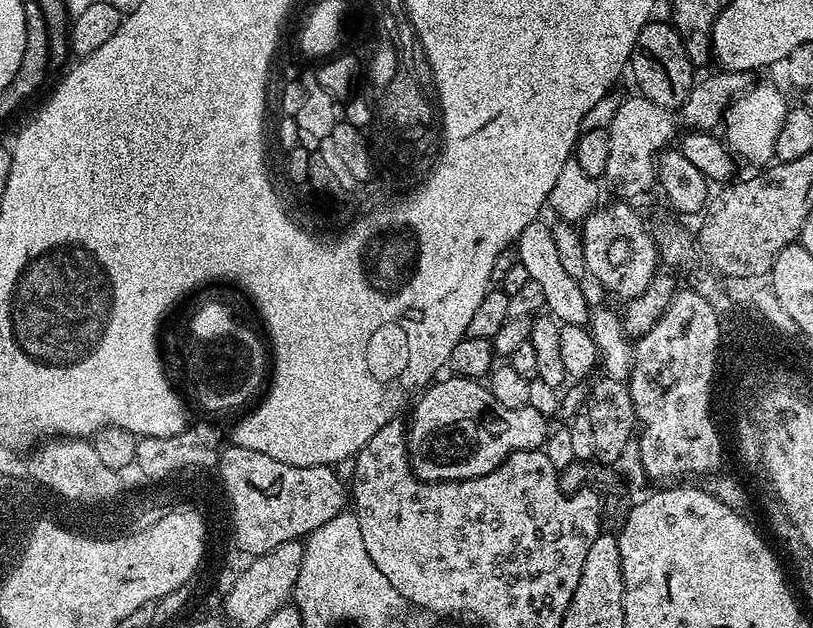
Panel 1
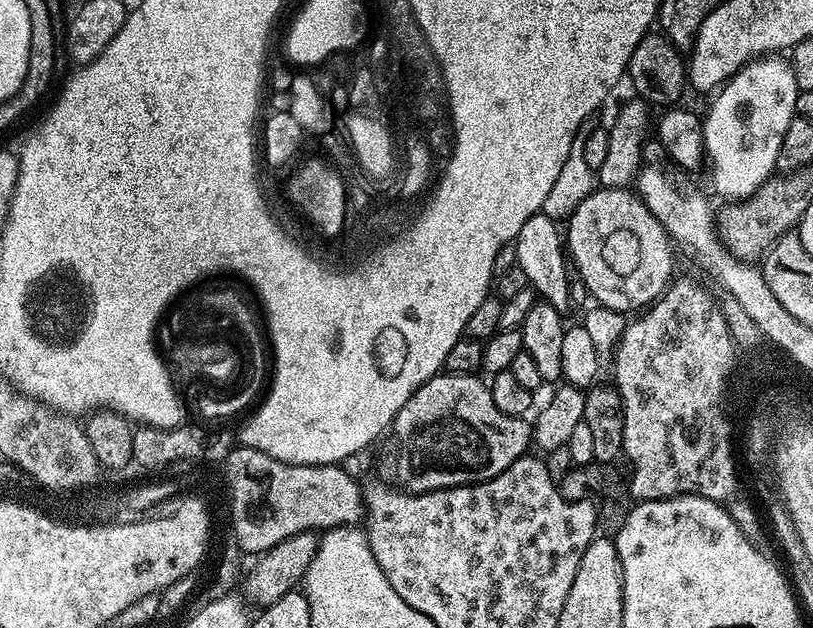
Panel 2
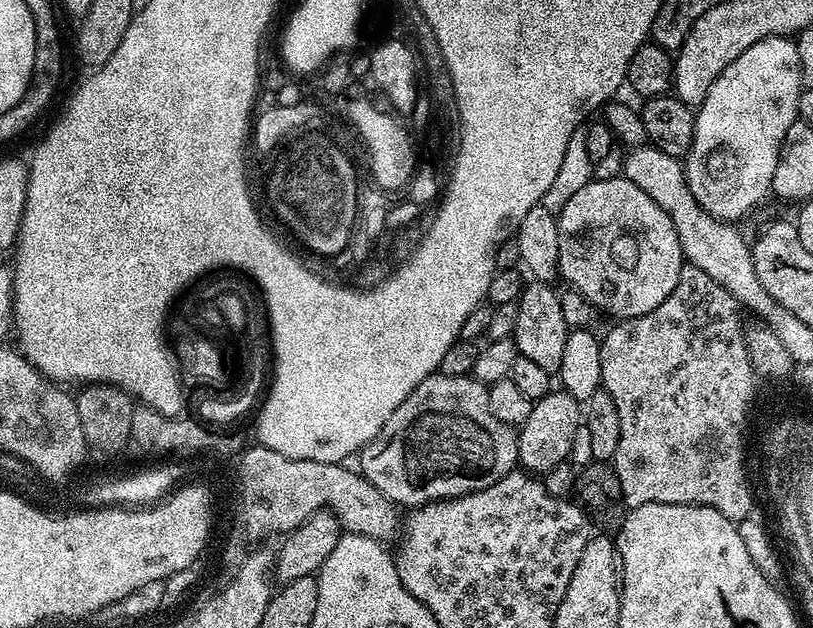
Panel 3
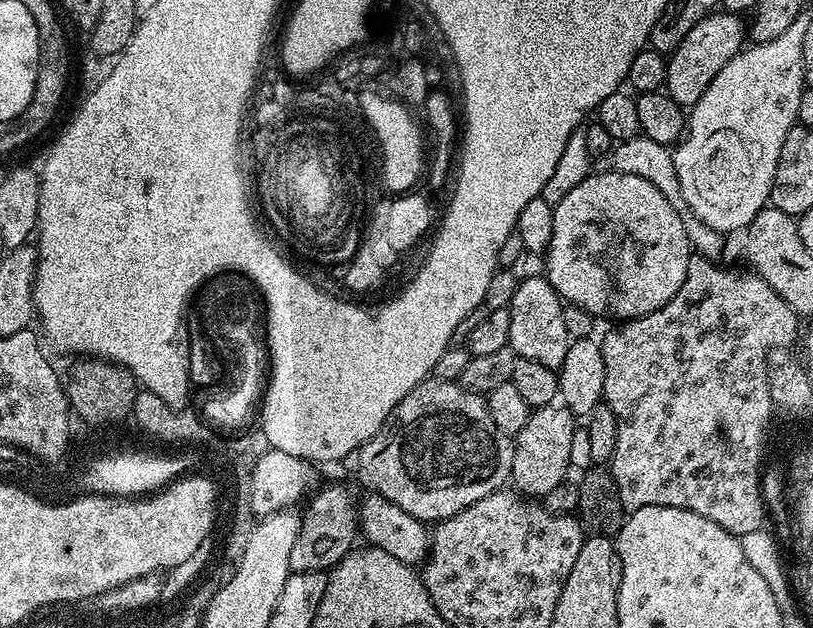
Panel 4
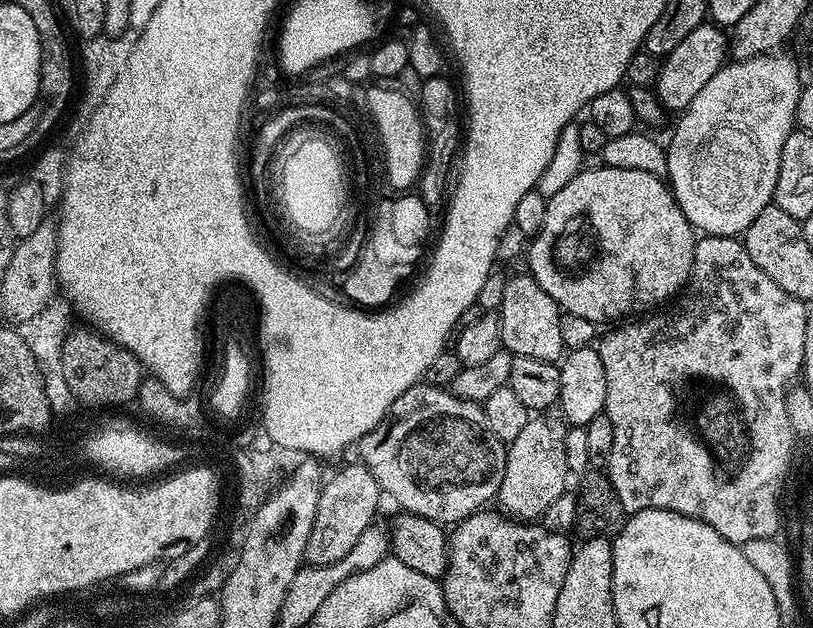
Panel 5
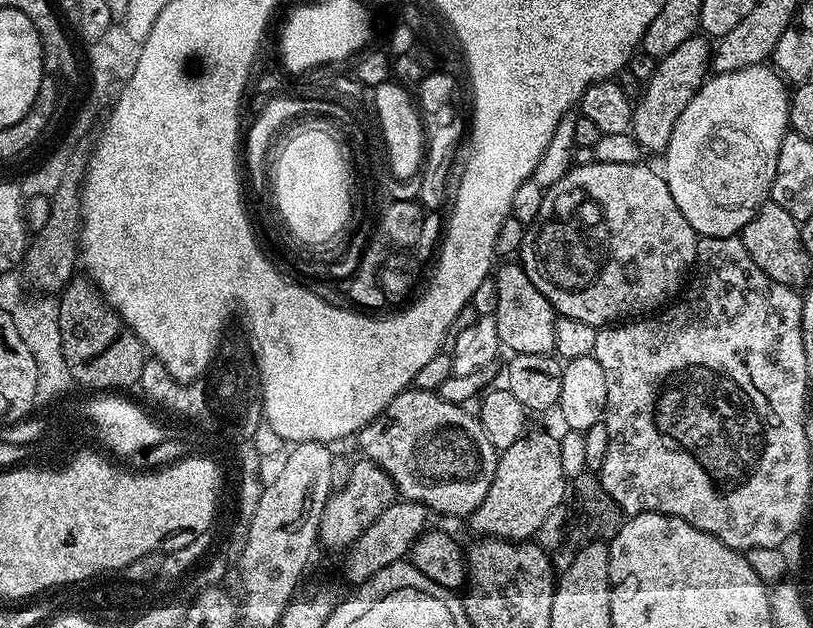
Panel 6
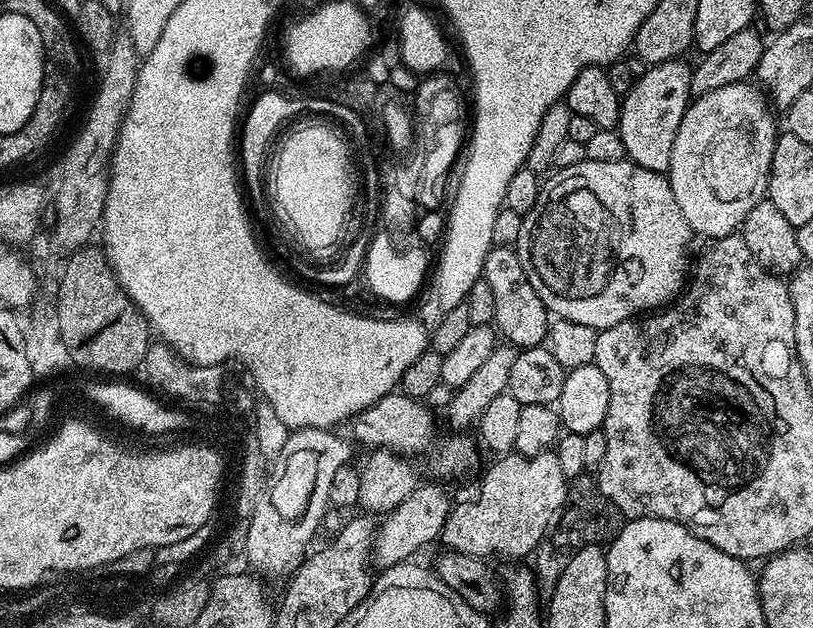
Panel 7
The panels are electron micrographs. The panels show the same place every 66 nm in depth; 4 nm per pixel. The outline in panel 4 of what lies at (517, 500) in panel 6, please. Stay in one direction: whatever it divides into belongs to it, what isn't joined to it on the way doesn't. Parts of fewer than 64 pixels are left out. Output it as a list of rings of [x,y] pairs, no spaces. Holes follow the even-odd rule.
[[[553,402],[535,409],[520,432],[514,436],[516,449],[510,484],[515,491],[529,498],[548,496],[570,472],[570,441],[578,427],[577,417],[563,403]]]

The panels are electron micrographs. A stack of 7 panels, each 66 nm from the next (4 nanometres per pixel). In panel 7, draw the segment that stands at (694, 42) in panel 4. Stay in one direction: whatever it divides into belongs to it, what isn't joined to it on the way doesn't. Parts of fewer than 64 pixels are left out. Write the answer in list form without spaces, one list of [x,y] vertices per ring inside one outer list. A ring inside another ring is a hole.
[[[677,58],[649,66],[644,74],[635,77],[633,88],[622,96],[618,131],[622,138],[624,155],[633,164],[642,166],[646,170],[667,173],[669,166],[671,166],[671,150],[674,147],[675,135],[678,134],[683,115],[686,114],[689,104],[694,99],[692,94],[694,68],[691,63],[687,64],[686,61],[687,59]]]

